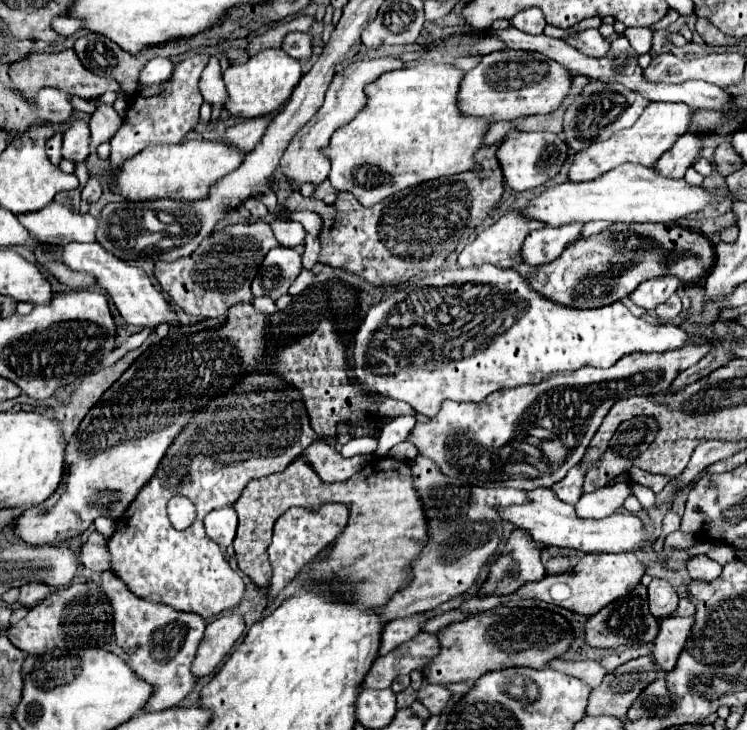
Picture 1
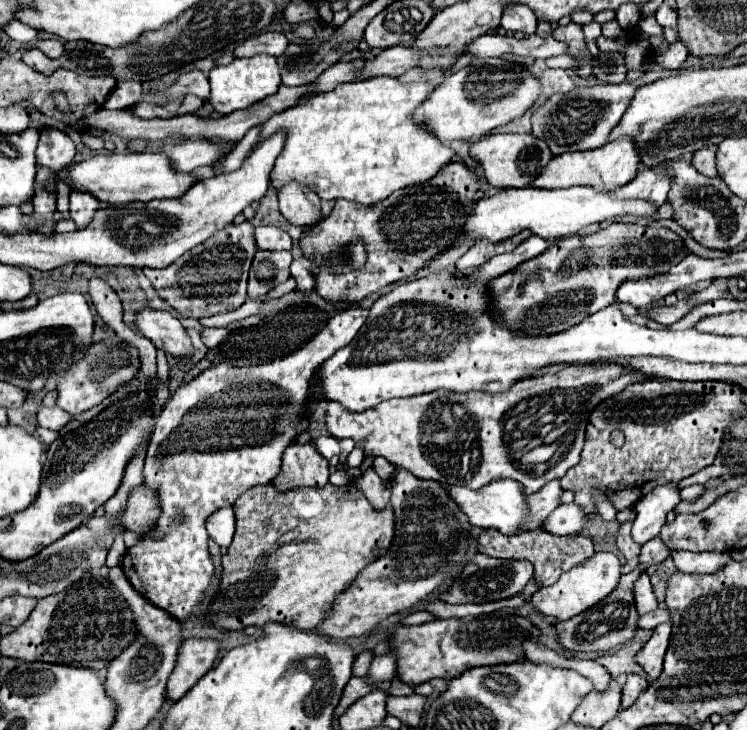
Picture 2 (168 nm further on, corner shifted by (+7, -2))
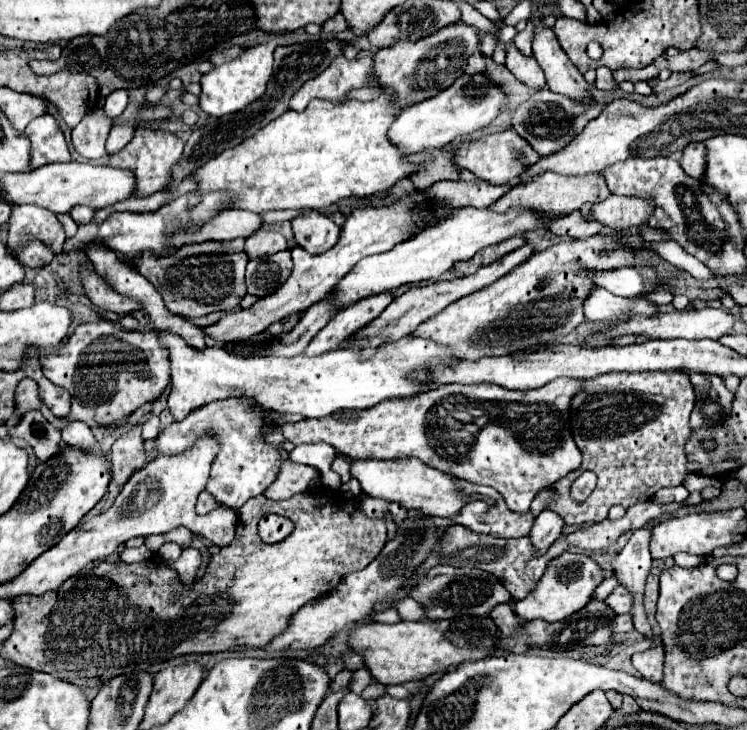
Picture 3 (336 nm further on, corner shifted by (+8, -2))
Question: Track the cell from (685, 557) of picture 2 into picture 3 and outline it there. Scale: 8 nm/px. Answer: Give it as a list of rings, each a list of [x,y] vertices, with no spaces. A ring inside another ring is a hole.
[[[678,552],[678,554],[674,556],[674,560],[676,560],[676,566],[680,566],[682,568],[696,568],[696,566],[700,566],[700,564],[704,564],[704,562],[706,562],[706,558],[688,554],[686,552]]]

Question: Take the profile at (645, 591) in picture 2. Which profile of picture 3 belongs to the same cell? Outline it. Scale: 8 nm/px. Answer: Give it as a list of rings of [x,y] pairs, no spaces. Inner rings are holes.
[[[616,586],[616,588],[612,590],[612,594],[610,594],[604,602],[606,602],[606,606],[608,606],[612,612],[616,612],[616,614],[626,614],[626,612],[630,612],[630,608],[632,608],[632,596],[626,594],[626,588],[622,588],[622,586]]]

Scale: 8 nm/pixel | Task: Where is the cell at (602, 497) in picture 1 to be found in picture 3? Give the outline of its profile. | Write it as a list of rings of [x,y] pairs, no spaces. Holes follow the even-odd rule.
[[[542,510],[536,520],[534,520],[534,526],[528,534],[530,542],[532,542],[532,548],[534,548],[534,556],[542,556],[546,554],[546,550],[558,540],[558,536],[562,534],[562,526],[564,526],[564,520],[558,518],[556,512],[550,512],[550,510]]]

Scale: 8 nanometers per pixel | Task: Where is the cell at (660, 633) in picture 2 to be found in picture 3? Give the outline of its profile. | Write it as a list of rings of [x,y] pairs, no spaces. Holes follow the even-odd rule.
[[[660,646],[650,648],[642,654],[634,654],[632,664],[642,674],[642,678],[650,682],[660,682],[664,678],[664,650]]]

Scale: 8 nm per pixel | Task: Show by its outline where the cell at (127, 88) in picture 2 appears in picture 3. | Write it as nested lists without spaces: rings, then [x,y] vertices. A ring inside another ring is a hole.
[[[114,90],[104,100],[104,116],[110,120],[118,118],[126,110],[126,104],[128,104],[128,92],[126,90]]]

